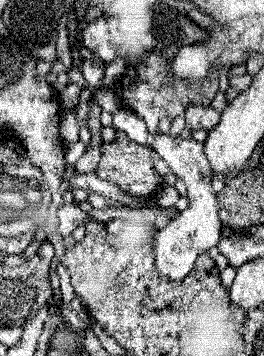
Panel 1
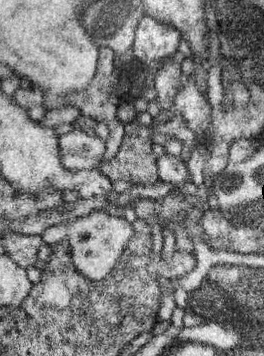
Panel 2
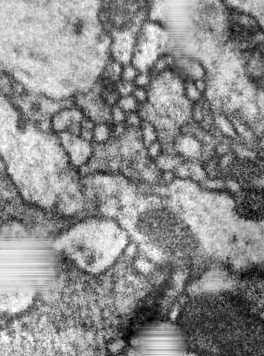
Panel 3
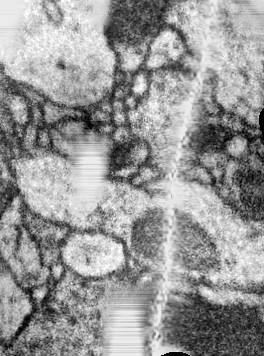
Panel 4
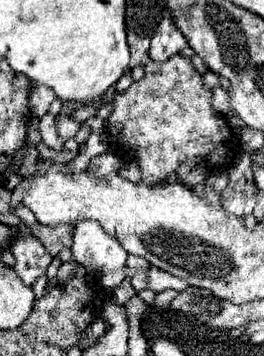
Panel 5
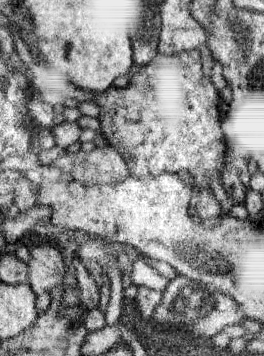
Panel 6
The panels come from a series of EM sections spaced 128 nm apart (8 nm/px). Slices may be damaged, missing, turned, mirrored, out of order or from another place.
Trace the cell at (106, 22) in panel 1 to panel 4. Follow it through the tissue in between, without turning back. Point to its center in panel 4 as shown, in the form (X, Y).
(169, 47)

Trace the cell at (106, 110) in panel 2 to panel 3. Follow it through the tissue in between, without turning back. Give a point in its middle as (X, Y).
(93, 104)

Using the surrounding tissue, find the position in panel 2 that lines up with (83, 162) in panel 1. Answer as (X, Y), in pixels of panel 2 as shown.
(174, 168)

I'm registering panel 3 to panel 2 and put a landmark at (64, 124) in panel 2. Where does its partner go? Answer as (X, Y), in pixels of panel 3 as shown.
(69, 124)

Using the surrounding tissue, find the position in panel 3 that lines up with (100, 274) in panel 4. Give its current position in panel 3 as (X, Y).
(96, 263)

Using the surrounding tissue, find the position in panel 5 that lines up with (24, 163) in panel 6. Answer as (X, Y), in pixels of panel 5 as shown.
(23, 167)

